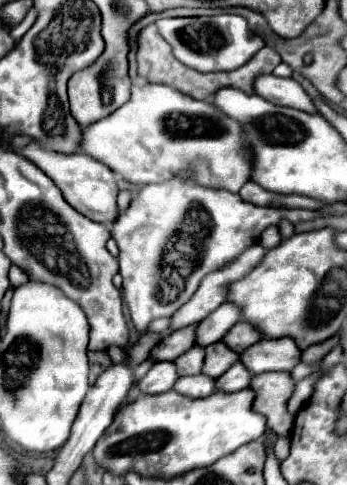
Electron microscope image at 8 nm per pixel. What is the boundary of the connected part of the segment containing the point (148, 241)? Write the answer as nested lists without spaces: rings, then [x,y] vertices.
[[[189,176],[173,178],[171,182],[163,184],[147,184],[143,186],[137,196],[131,200],[129,208],[115,220],[111,226],[111,236],[115,238],[119,246],[119,272],[123,276],[123,300],[127,302],[131,320],[135,328],[143,334],[151,320],[171,316],[191,294],[195,294],[199,282],[219,266],[231,262],[235,254],[241,254],[247,246],[255,244],[261,236],[261,232],[269,226],[277,226],[283,218],[287,218],[291,224],[313,220],[319,214],[313,210],[301,210],[301,208],[275,208],[275,206],[255,206],[249,202],[243,202],[237,194],[225,192],[225,190],[211,190],[203,188],[191,182]]]

